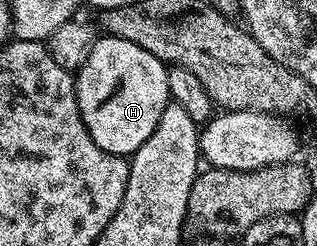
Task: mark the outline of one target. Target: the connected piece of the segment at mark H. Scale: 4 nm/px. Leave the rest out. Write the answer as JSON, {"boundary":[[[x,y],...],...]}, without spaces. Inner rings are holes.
{"boundary":[[[100,35],[77,69],[75,93],[81,118],[97,146],[114,156],[130,157],[157,130],[161,114],[171,100],[168,65],[149,50],[116,36]]]}

